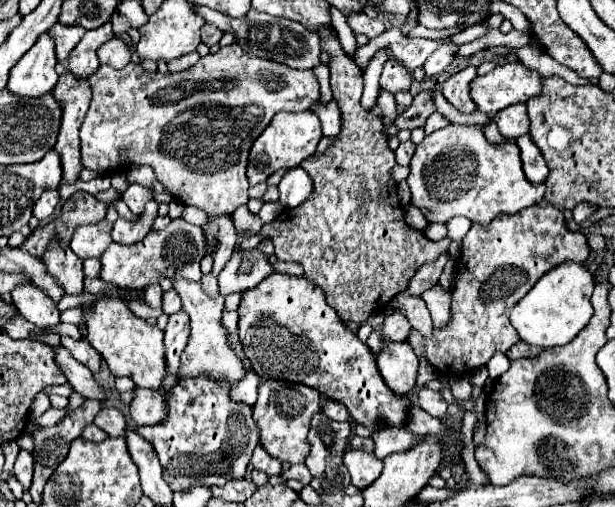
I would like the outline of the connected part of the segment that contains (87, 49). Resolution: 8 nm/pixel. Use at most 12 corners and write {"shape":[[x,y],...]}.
{"shape":[[111,23],[87,31],[57,75],[77,79],[93,75],[99,67],[97,47],[113,37]]}

